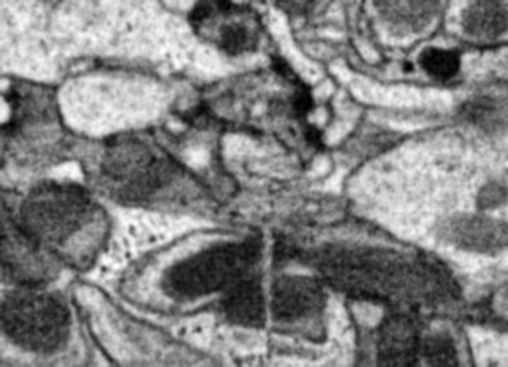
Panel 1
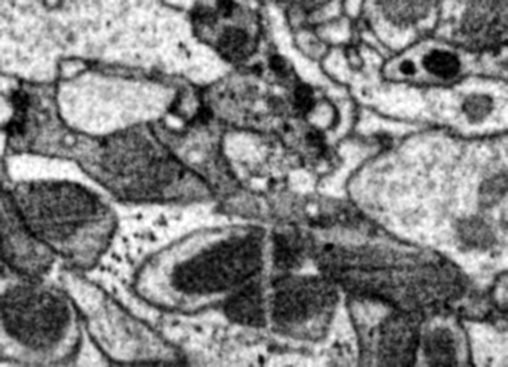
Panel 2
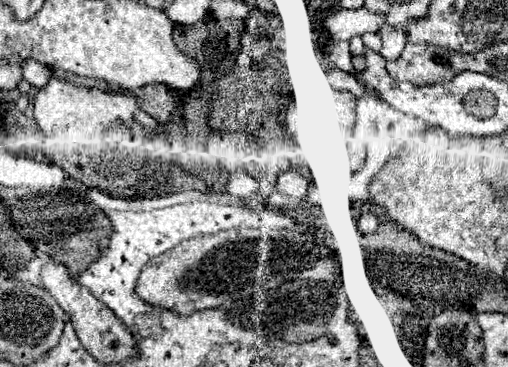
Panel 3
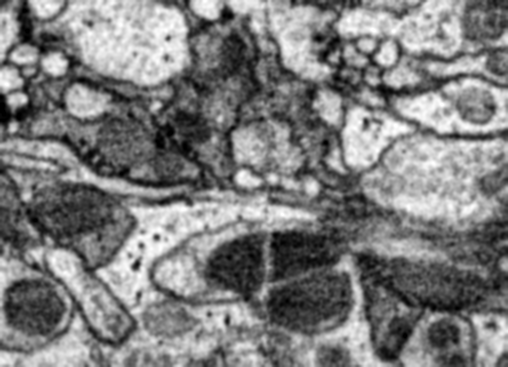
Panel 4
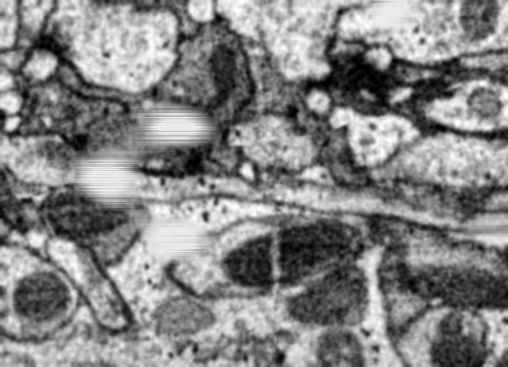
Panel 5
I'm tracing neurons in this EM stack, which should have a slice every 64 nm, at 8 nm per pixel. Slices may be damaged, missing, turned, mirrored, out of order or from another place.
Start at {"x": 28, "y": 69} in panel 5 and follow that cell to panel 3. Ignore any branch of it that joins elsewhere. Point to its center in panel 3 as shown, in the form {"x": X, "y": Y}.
{"x": 37, "y": 75}

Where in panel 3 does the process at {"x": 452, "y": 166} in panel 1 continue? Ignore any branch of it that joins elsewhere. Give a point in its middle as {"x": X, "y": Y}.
{"x": 489, "y": 200}

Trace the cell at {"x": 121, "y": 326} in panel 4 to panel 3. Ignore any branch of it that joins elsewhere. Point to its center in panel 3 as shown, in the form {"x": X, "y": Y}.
{"x": 107, "y": 338}

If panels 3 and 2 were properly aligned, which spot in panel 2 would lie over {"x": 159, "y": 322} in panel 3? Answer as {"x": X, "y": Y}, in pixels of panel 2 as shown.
{"x": 170, "y": 316}

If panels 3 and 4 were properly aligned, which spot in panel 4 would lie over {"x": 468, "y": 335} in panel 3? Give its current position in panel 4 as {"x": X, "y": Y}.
{"x": 455, "y": 337}

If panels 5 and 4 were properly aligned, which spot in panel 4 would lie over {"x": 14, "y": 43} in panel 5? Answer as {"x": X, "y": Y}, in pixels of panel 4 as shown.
{"x": 21, "y": 41}

